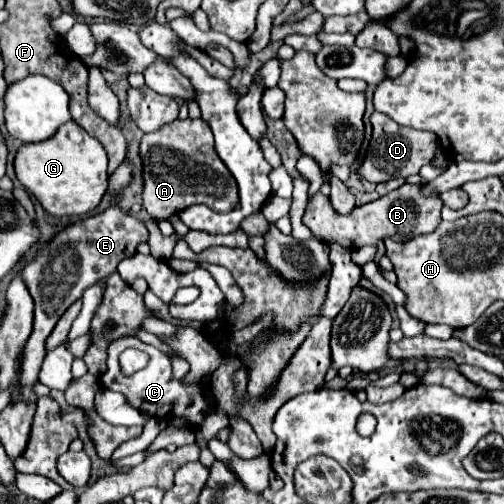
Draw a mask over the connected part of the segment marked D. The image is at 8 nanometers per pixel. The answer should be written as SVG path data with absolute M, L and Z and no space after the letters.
M374 113L370 117L374 133L372 133L372 143L368 149L368 157L364 159L362 167L360 167L360 175L370 181L370 183L380 183L380 181L388 181L388 179L396 179L396 177L408 177L418 173L424 165L428 165L436 151L438 151L438 137L432 135L430 131L418 131L418 129L410 129L410 127L402 127L398 123L394 123L392 119L388 119L388 115L384 113Z

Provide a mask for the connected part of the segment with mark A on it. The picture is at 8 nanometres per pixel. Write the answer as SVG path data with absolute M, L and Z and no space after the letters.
M176 119L164 125L160 131L146 133L140 143L140 155L144 163L144 209L156 219L168 219L194 203L204 203L212 211L226 213L236 205L236 181L224 163L218 159L216 149L212 147L212 131L208 131L208 123L204 119Z

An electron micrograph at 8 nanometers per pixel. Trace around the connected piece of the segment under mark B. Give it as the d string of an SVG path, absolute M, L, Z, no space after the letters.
M404 183L400 189L392 191L392 195L380 197L372 203L354 207L352 213L348 215L340 215L332 209L328 197L324 197L322 193L316 193L314 197L310 197L306 213L302 217L304 225L322 241L328 239L336 239L338 243L346 243L346 247L362 247L362 245L372 245L376 247L378 241L384 239L392 239L396 243L406 243L408 239L414 239L418 235L424 233L432 233L438 225L440 225L440 209L442 209L442 201L438 195L432 197L424 197L420 195L420 187L422 185L408 185Z

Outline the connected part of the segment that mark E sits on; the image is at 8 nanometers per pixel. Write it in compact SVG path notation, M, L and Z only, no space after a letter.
M110 205L110 209L106 209L104 213L92 215L84 221L66 227L62 233L58 233L50 243L42 247L42 251L32 263L26 265L26 271L22 271L22 279L34 299L36 317L34 317L34 331L24 347L24 359L22 359L20 399L24 403L36 403L38 399L34 393L34 385L38 383L38 373L46 357L46 339L52 333L58 319L64 315L64 311L76 299L80 299L82 293L92 283L112 275L118 263L134 255L136 247L146 241L148 241L146 225L134 215L122 211L118 205Z

